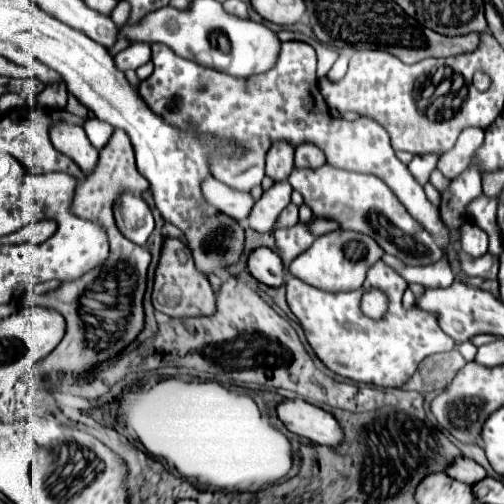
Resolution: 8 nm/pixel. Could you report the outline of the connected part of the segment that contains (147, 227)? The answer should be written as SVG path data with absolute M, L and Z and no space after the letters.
M131 193L121 195L121 199L115 203L115 221L121 233L137 245L145 245L153 233L151 209L141 197L135 197Z

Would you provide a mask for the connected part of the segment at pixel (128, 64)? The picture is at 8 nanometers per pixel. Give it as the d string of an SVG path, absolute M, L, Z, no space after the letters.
M131 43L127 49L115 55L117 69L139 69L141 65L151 61L151 45L149 43Z

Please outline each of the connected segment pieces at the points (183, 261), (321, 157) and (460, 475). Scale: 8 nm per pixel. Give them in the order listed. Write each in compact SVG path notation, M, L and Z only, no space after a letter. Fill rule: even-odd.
M165 239L161 261L155 273L155 289L153 289L153 307L169 317L205 317L213 315L215 305L215 293L209 285L209 279L199 273L193 265L191 251L187 245L179 239Z
M301 143L295 149L295 167L321 167L325 165L325 153L321 153L321 149L317 149L317 145L313 143Z
M457 459L449 469L447 469L447 475L455 477L457 481L463 481L463 483L469 483L469 485L475 485L477 481L489 477L487 471L475 463L473 459Z

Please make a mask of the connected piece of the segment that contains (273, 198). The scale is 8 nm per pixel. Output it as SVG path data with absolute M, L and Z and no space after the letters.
M277 181L271 189L263 191L249 215L249 227L259 233L273 233L279 213L291 203L291 191L287 181Z

